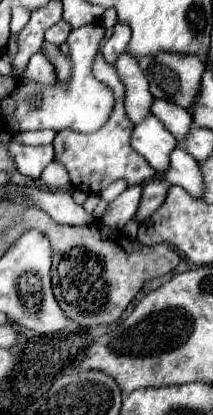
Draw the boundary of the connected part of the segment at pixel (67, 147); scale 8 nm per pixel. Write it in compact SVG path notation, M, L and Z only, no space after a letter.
M102 53L96 55L92 73L98 81L106 83L114 91L114 111L110 113L110 119L104 123L104 127L100 127L94 133L78 133L78 131L70 131L70 129L56 133L54 161L58 161L60 165L66 167L74 189L84 191L88 195L98 195L100 191L104 191L110 183L114 183L118 179L124 179L130 185L140 185L146 179L152 179L156 175L156 171L154 171L154 167L150 167L146 163L146 159L142 159L142 155L138 155L130 147L130 131L134 125L124 115L124 105L122 105L124 103L124 85L116 77L114 67L104 61Z

